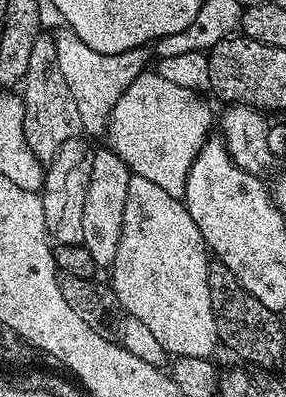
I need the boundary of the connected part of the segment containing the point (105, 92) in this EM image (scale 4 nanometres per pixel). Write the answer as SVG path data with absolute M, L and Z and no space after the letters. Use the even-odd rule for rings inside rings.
M62 28L54 35L58 51L59 70L66 79L67 88L75 98L82 131L88 135L101 137L108 129L108 116L115 102L125 92L134 78L148 69L152 63L153 52L150 47L136 47L117 55L100 54L92 50L77 34L68 28ZM150 62L150 64L148 64Z

